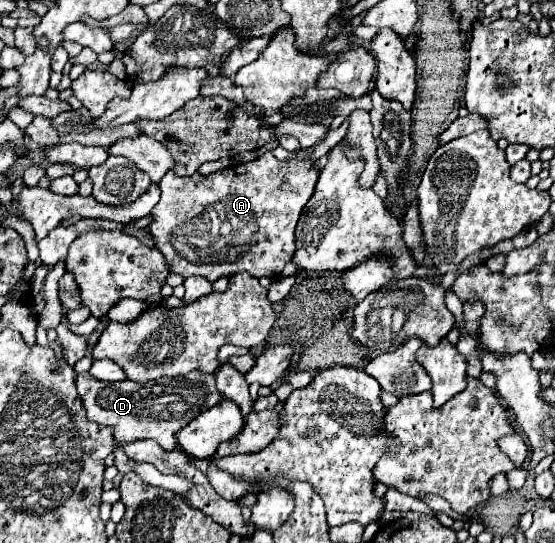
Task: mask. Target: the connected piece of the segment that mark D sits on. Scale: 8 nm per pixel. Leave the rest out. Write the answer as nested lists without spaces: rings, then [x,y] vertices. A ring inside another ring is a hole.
[[[197,371],[187,373],[185,377],[163,377],[147,383],[135,383],[129,379],[105,383],[91,377],[91,373],[79,373],[75,375],[75,387],[87,411],[87,419],[111,427],[117,445],[153,439],[165,451],[173,451],[177,447],[175,433],[183,425],[221,401],[221,393],[215,389],[215,375]]]

